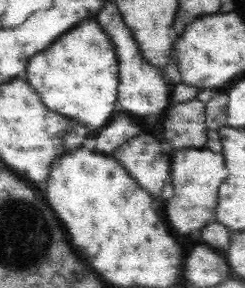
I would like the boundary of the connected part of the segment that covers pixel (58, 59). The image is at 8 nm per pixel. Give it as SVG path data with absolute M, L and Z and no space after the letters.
M81 21L66 35L54 41L50 49L30 57L24 78L33 86L48 109L78 121L93 133L112 119L117 103L118 60L108 35L94 21Z

